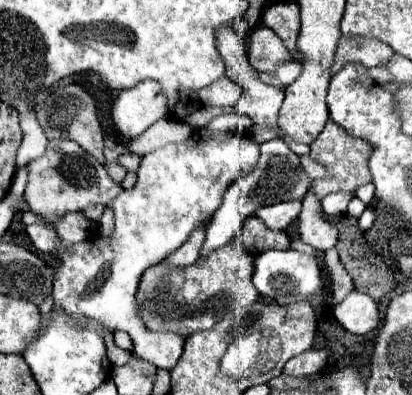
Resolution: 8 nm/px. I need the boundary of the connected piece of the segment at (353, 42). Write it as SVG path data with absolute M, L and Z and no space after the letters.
M344 36L340 38L340 44L337 45L336 54L334 54L334 64L331 67L331 76L339 72L348 62L362 64L366 68L374 66L384 66L394 50L380 42L378 38L362 38L362 36Z

